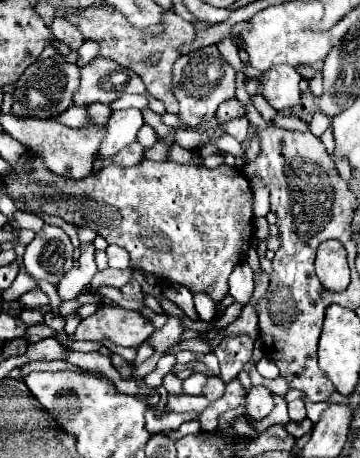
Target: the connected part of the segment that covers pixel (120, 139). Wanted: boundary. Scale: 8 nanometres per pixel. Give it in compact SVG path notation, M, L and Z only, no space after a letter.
M116 110L110 114L110 120L106 124L108 134L104 136L104 142L100 142L100 154L96 158L108 158L120 152L124 146L132 144L138 130L142 128L142 112L140 110Z

